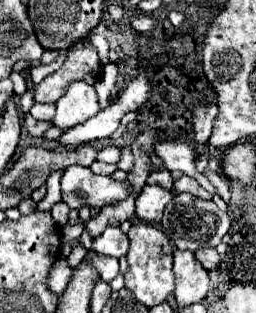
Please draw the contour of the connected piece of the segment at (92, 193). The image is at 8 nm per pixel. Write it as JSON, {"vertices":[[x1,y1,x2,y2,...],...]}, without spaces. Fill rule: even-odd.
{"vertices":[[69,166,61,176,61,200,71,206,101,208,111,202,121,202,131,194,127,182,117,182,109,176,97,176,91,168]]}

